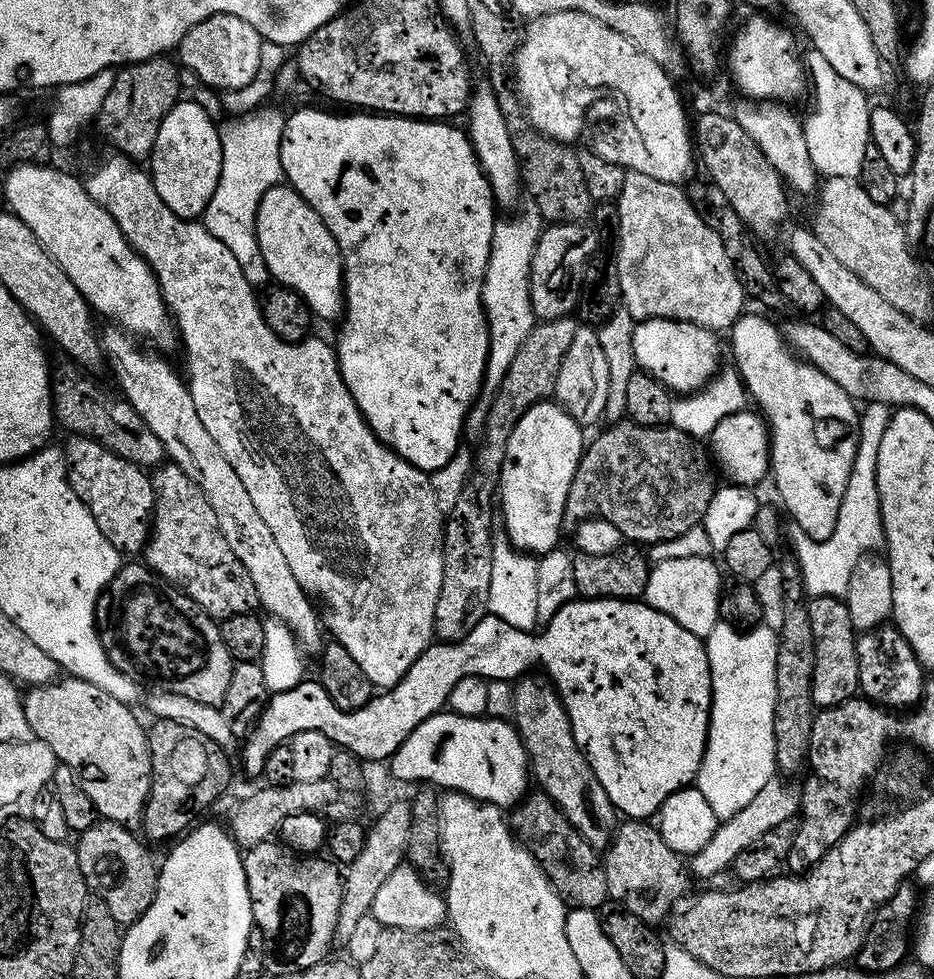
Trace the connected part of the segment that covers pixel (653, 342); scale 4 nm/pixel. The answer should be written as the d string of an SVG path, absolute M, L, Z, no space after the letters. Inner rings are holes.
M641 320L634 330L636 367L662 381L673 393L695 394L721 367L720 344L716 336L713 329L685 320Z

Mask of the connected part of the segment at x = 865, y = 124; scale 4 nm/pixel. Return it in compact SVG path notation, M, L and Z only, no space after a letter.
M807 49L804 54L804 65L810 83L810 96L812 92L812 110L807 118L803 119L804 137L806 146L810 153L811 164L814 166L817 175L823 179L830 177L850 177L857 179L860 175L862 159L865 157L866 146L871 141L869 134L869 114L871 105L868 104L869 97L863 90L847 81L838 70L830 65L830 62L815 49Z

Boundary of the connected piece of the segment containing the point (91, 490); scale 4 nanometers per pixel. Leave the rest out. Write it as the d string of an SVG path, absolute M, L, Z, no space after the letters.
M69 435L67 439L68 441L62 444L62 451L68 469L68 481L74 494L82 498L86 510L90 510L94 522L98 522L98 530L102 530L106 542L110 542L110 546L117 548L121 554L143 553L144 546L148 542L148 534L152 531L152 507L156 501L149 473L139 464L126 462L118 454L106 450L106 446L88 436Z

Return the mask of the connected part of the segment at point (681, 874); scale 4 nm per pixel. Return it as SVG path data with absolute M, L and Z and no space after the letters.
M625 819L611 833L602 863L608 899L616 900L622 908L631 915L636 915L644 924L659 926L658 924L663 925L669 919L673 909L689 895L690 872L685 861L684 864L680 861L683 860L681 853L666 846L659 827L652 825L651 828L650 825L651 823L642 820Z

